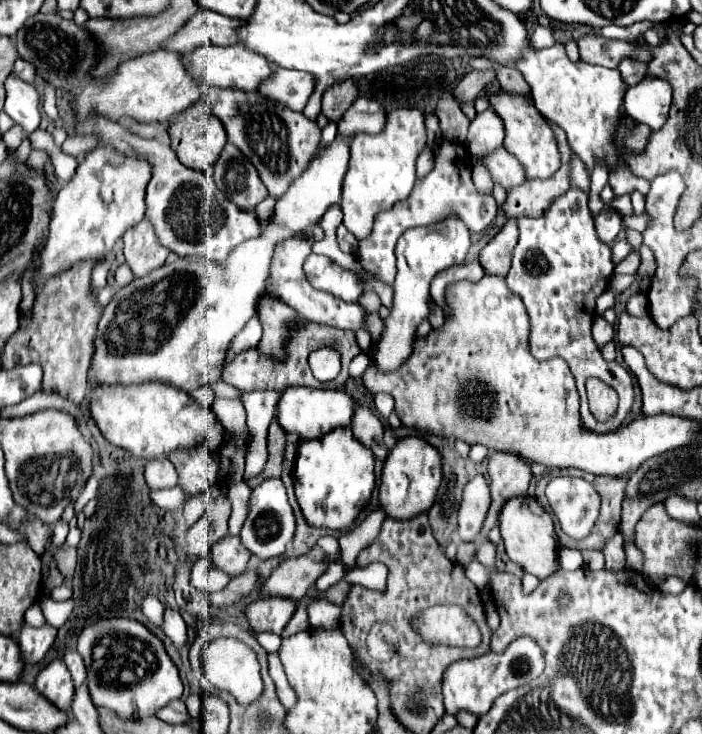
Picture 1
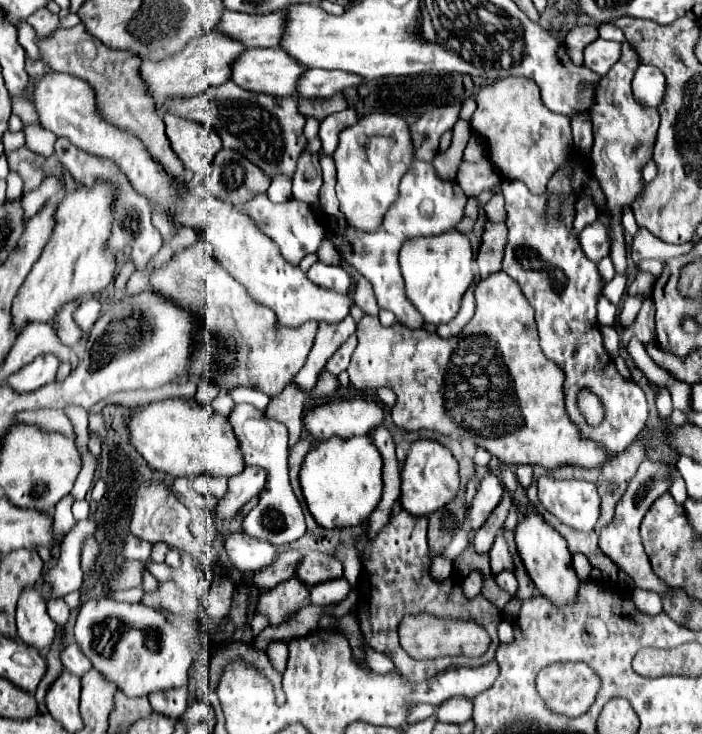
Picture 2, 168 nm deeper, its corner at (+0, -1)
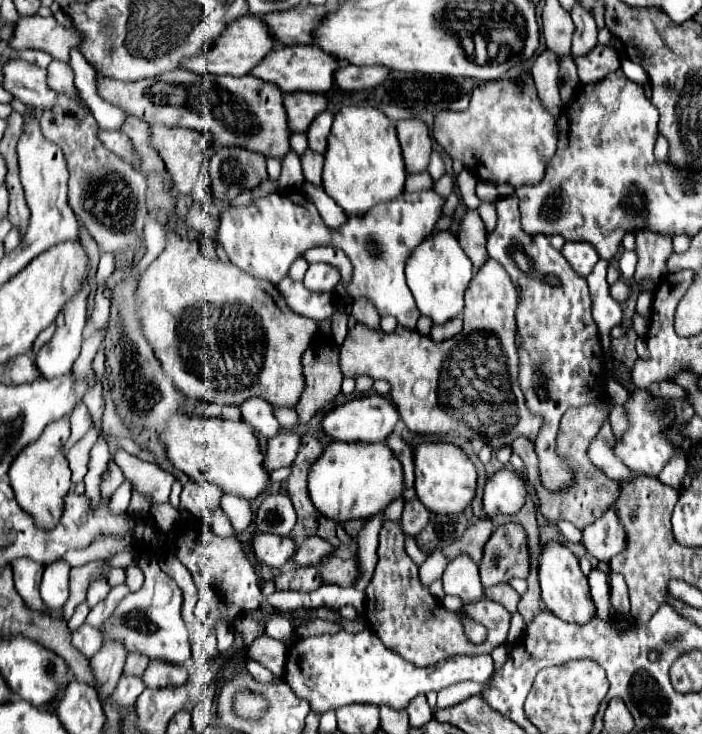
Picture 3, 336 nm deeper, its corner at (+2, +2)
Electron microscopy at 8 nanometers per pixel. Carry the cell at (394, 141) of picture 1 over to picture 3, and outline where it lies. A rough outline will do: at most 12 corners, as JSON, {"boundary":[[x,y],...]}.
{"boundary":[[376,107],[334,115],[322,187],[348,215],[398,197],[396,125]]}

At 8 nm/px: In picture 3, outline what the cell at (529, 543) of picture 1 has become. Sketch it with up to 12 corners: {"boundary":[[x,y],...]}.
{"boundary":[[546,545],[542,601],[558,619],[584,625],[596,615],[578,559]]}

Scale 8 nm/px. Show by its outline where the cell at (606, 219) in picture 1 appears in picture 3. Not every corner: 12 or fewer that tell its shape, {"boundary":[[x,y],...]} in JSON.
{"boundary":[[564,243],[562,255],[586,277],[598,261],[588,243]]}

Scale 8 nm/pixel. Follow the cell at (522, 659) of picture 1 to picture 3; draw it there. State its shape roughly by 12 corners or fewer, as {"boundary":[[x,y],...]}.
{"boundary":[[372,629],[298,639],[284,679],[314,713],[406,709],[488,681],[490,655],[414,667]]}

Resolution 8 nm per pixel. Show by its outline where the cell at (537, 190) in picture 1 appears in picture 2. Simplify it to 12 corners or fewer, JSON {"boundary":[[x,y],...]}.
{"boundary":[[496,192],[484,206],[490,222],[504,222],[504,196]]}

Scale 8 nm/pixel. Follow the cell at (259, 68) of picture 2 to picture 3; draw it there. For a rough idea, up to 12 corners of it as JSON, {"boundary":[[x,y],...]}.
{"boundary":[[318,45],[272,49],[252,71],[284,93],[328,93],[344,61]]}

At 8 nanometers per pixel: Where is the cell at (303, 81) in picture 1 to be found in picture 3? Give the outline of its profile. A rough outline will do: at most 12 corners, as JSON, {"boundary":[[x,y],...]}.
{"boundary":[[346,65],[336,71],[342,91],[366,91],[388,77],[388,67]]}

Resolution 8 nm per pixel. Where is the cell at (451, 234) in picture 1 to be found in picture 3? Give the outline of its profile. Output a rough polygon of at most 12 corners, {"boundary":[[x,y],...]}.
{"boundary":[[450,231],[406,263],[422,315],[460,317],[472,261]]}

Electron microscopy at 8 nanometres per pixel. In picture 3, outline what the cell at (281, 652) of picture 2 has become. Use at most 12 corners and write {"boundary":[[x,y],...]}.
{"boundary":[[280,613],[266,621],[266,635],[284,641],[290,637],[290,621]]}

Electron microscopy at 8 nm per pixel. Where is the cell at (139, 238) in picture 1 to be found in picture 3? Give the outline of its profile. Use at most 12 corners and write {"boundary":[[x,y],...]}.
{"boundary":[[58,93],[42,133],[68,163],[68,205],[104,253],[136,249],[146,177]]}

